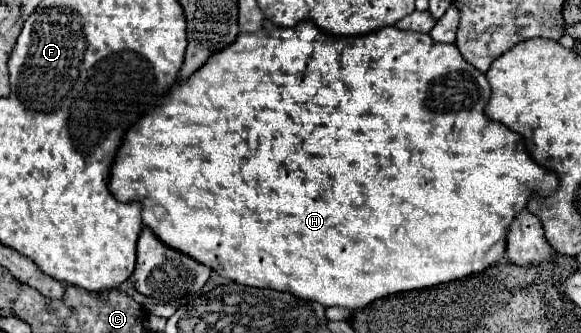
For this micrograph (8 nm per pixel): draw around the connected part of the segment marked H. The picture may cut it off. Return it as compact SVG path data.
M301 21L299 25L291 27L291 29L273 29L273 31L257 31L257 33L239 33L237 41L233 41L233 45L225 47L221 53L215 53L213 57L209 57L209 61L205 61L205 67L197 69L197 73L193 73L193 77L189 77L189 81L181 81L177 85L173 85L173 89L169 89L169 93L165 93L165 97L161 97L161 101L157 101L157 105L153 109L147 109L145 115L141 117L141 121L137 121L137 125L131 125L131 129L127 129L125 137L121 139L121 147L117 149L117 157L113 159L113 169L111 169L111 179L109 179L109 189L113 193L113 197L121 203L133 203L135 199L141 203L143 207L143 225L149 227L159 241L163 241L165 245L169 245L171 249L177 249L185 255L191 255L195 261L201 261L201 265L207 265L211 271L219 273L221 277L227 277L235 283L241 285L249 285L249 287L267 287L267 289L277 289L277 291L289 291L295 293L301 299L309 299L309 301L317 301L323 307L347 307L347 309L363 309L367 307L371 301L393 295L393 293L401 293L401 291L413 291L413 289L427 289L427 287L435 287L447 281L455 281L455 279L463 279L467 275L473 275L477 271L483 271L485 267L497 263L503 255L505 255L505 237L507 237L507 227L513 219L513 215L517 211L521 211L527 205L527 199L531 195L531 191L535 193L553 193L557 187L557 177L555 173L545 171L541 165L537 165L525 151L523 139L515 133L511 133L505 125L501 123L493 123L485 117L485 103L489 101L489 83L485 79L483 73L479 73L473 65L469 65L459 49L455 45L445 45L445 43L433 43L433 39L425 33L413 33L413 31L399 31L397 27L383 27L379 31L367 33L367 35L359 35L359 37L335 37L335 35L327 35L323 31L319 31L311 21Z

